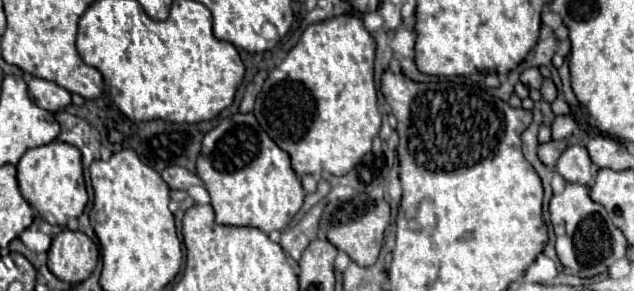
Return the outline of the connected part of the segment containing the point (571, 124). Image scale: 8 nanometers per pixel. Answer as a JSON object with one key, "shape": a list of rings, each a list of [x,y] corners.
{"shape":[[[557,116],[555,122],[553,122],[553,126],[551,126],[551,138],[553,140],[569,138],[575,128],[577,128],[577,122],[575,122],[573,116]]]}

